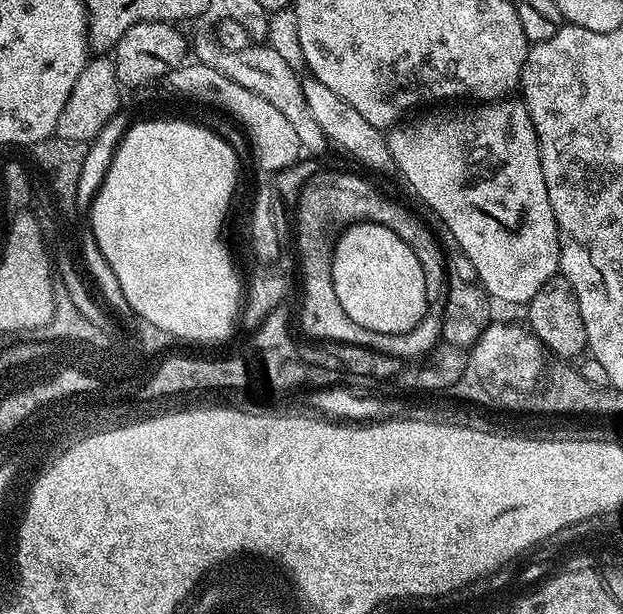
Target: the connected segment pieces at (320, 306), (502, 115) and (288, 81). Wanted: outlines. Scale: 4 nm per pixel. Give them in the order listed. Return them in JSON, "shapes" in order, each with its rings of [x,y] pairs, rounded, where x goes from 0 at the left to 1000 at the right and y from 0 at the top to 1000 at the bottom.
{"shapes":[[[[482,450],[482,466],[488,476],[482,498],[482,528],[494,546],[504,549],[499,552],[549,557],[562,562],[575,562],[581,557],[581,565],[591,565],[594,560],[600,560],[600,564],[681,564],[690,573],[708,555],[714,508],[711,487],[692,487],[677,523],[671,524],[669,531],[665,531],[657,541],[648,541],[642,552],[639,549],[620,550],[620,547],[599,544],[597,537],[581,537],[568,524],[559,521],[559,511],[549,502],[547,492],[539,492],[539,485],[536,485],[536,476],[530,469],[530,450]]],[[[811,160],[795,166],[777,166],[769,173],[758,173],[753,182],[726,182],[721,189],[681,189],[676,195],[657,194],[644,199],[621,217],[626,251],[636,265],[636,280],[648,285],[648,293],[668,311],[669,327],[690,336],[708,353],[735,391],[735,399],[754,420],[764,441],[769,466],[783,477],[791,490],[804,489],[809,495],[835,495],[844,498],[876,459],[888,456],[899,441],[899,389],[896,368],[889,355],[889,342],[883,342],[883,316],[876,316],[876,290],[870,290],[870,257],[867,256],[867,233],[854,204],[854,194],[839,161]]],[[[327,52],[307,60],[305,78],[311,91],[315,85],[313,96],[319,103],[350,114],[350,121],[363,121],[363,127],[382,134],[382,140],[395,140],[395,147],[408,147],[408,153],[427,160],[433,173],[457,187],[465,205],[472,205],[472,218],[478,218],[478,231],[490,249],[514,248],[520,239],[528,239],[530,230],[520,223],[517,205],[504,199],[504,186],[498,186],[491,173],[483,125],[475,125],[477,112],[465,109],[445,81],[424,68],[406,70],[395,81],[363,81],[347,67],[345,57],[334,54],[332,59]]]]}

